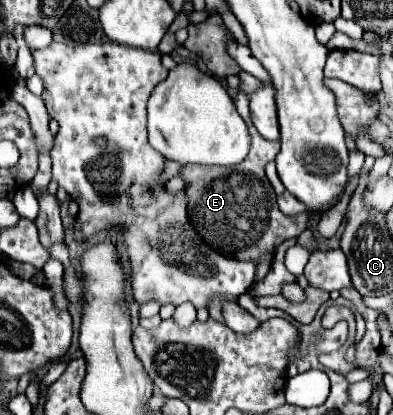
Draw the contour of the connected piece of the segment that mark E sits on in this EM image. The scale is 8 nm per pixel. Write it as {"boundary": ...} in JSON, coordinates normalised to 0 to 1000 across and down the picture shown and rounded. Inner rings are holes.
{"boundary":[[[606,222],[601,260],[621,284],[636,328],[641,357],[631,376],[606,400],[463,400],[458,424],[468,429],[473,477],[478,477],[478,525],[489,549],[514,569],[514,578],[550,607],[565,607],[575,622],[651,627],[651,680],[662,680],[692,636],[697,602],[733,573],[763,569],[784,549],[794,511],[768,511],[758,520],[728,520],[702,492],[702,467],[692,443],[677,429],[677,395],[702,381],[712,366],[712,342],[672,337],[646,299],[636,294],[631,227]]]}

